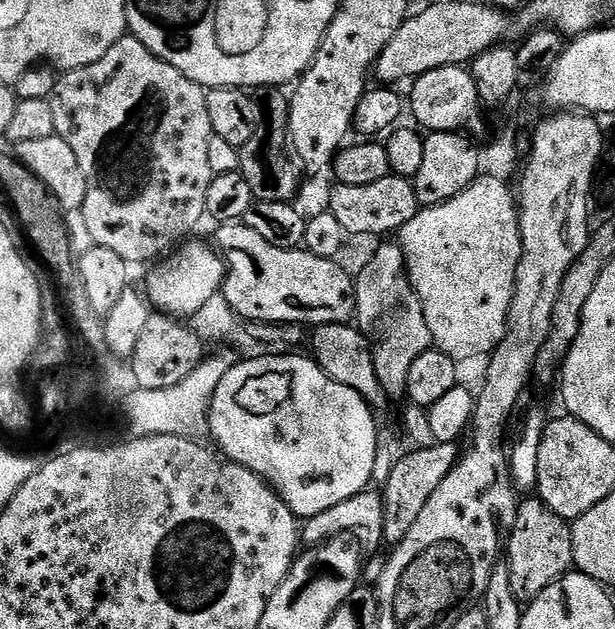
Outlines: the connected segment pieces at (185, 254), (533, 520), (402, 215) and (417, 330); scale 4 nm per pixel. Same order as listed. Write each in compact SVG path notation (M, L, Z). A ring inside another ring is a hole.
M187 244L161 259L148 276L146 299L149 305L157 313L173 318L192 318L224 287L224 262L219 255L209 245L208 249L204 244Z
M524 498L512 520L512 533L506 536L506 567L510 586L521 602L535 600L546 586L560 580L573 567L572 530L569 521L554 514L539 498ZM532 499L532 500L528 500Z
M388 175L379 182L370 182L370 186L346 186L336 184L328 196L327 211L338 218L342 230L352 236L384 236L387 232L399 233L410 218L414 218L421 206L416 197L412 180L406 176Z
M399 243L384 244L364 264L360 273L355 273L356 285L356 315L355 323L360 333L368 339L372 345L372 357L374 358L374 370L378 374L378 382L383 386L384 392L389 398L403 397L406 393L406 374L410 374L410 362L418 358L418 354L428 351L433 347L432 335L426 326L426 318L422 310L422 302L418 294L412 289L412 283L408 281L408 267L404 264L404 255Z

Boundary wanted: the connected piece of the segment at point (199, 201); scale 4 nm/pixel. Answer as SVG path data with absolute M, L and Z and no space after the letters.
M125 34L118 43L110 46L110 50L106 50L106 54L102 54L102 58L98 58L98 62L90 62L90 66L64 72L53 86L50 103L54 114L56 135L64 139L66 146L70 146L70 150L74 150L74 155L78 158L78 166L82 166L82 174L86 174L86 198L82 219L93 245L112 250L132 266L144 264L147 260L156 262L169 250L175 249L185 239L183 236L187 232L194 231L200 219L205 219L206 190L210 190L213 177L209 165L209 145L213 135L210 114L206 111L205 89L190 78L186 78L186 74L182 74L170 62L155 56L141 40L131 34Z

